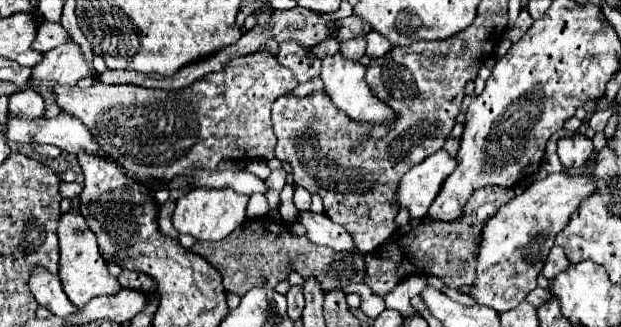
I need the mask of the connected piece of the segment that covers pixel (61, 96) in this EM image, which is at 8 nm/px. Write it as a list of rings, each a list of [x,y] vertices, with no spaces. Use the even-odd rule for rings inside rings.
[[[257,50],[249,56],[243,56],[243,58],[235,58],[231,60],[221,72],[213,72],[213,74],[207,74],[199,80],[195,80],[191,86],[187,88],[181,88],[181,90],[175,90],[175,92],[167,92],[167,90],[151,90],[151,88],[137,88],[137,86],[129,86],[129,84],[119,84],[119,86],[105,86],[101,82],[95,82],[91,88],[79,88],[79,86],[55,86],[53,92],[55,92],[55,100],[59,104],[59,108],[69,114],[69,116],[75,116],[79,118],[87,130],[93,134],[93,138],[97,140],[97,144],[113,158],[117,160],[117,164],[121,164],[127,172],[127,176],[133,176],[137,180],[141,180],[145,186],[149,186],[151,190],[161,190],[169,180],[177,178],[177,176],[185,176],[187,172],[193,172],[193,170],[217,170],[217,164],[221,160],[271,160],[275,158],[273,150],[275,150],[275,134],[273,134],[273,126],[271,126],[271,104],[283,96],[283,94],[289,94],[299,82],[293,78],[293,74],[289,72],[289,68],[283,68],[275,56],[271,56],[269,52],[265,50]]]

